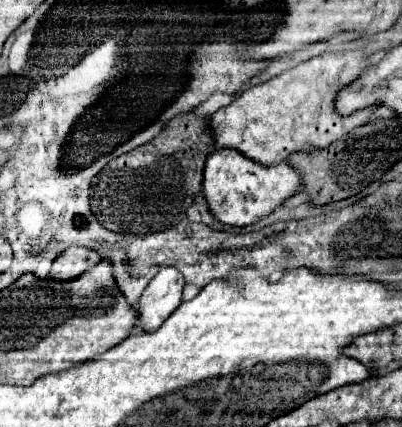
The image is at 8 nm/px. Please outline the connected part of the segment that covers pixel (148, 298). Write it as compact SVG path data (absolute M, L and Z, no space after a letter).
M163 266L149 282L137 304L137 328L155 332L181 304L183 276L173 266Z

